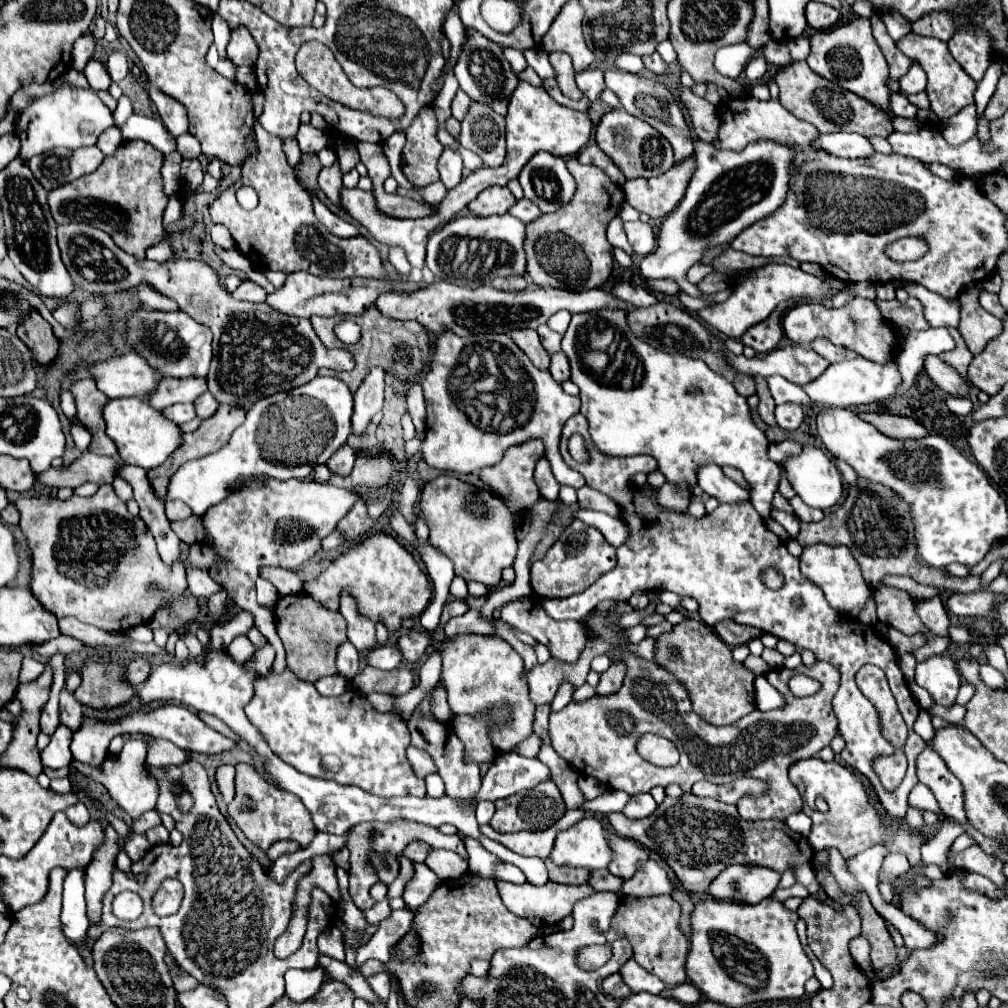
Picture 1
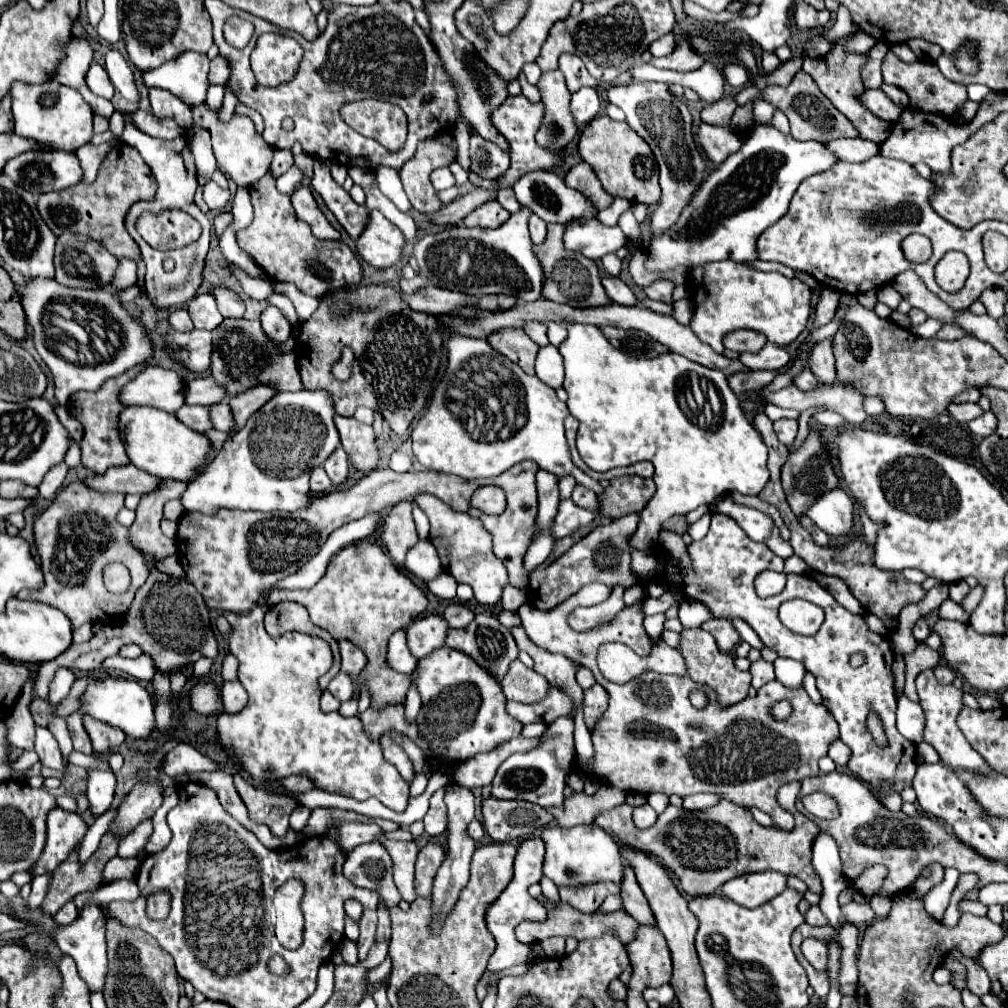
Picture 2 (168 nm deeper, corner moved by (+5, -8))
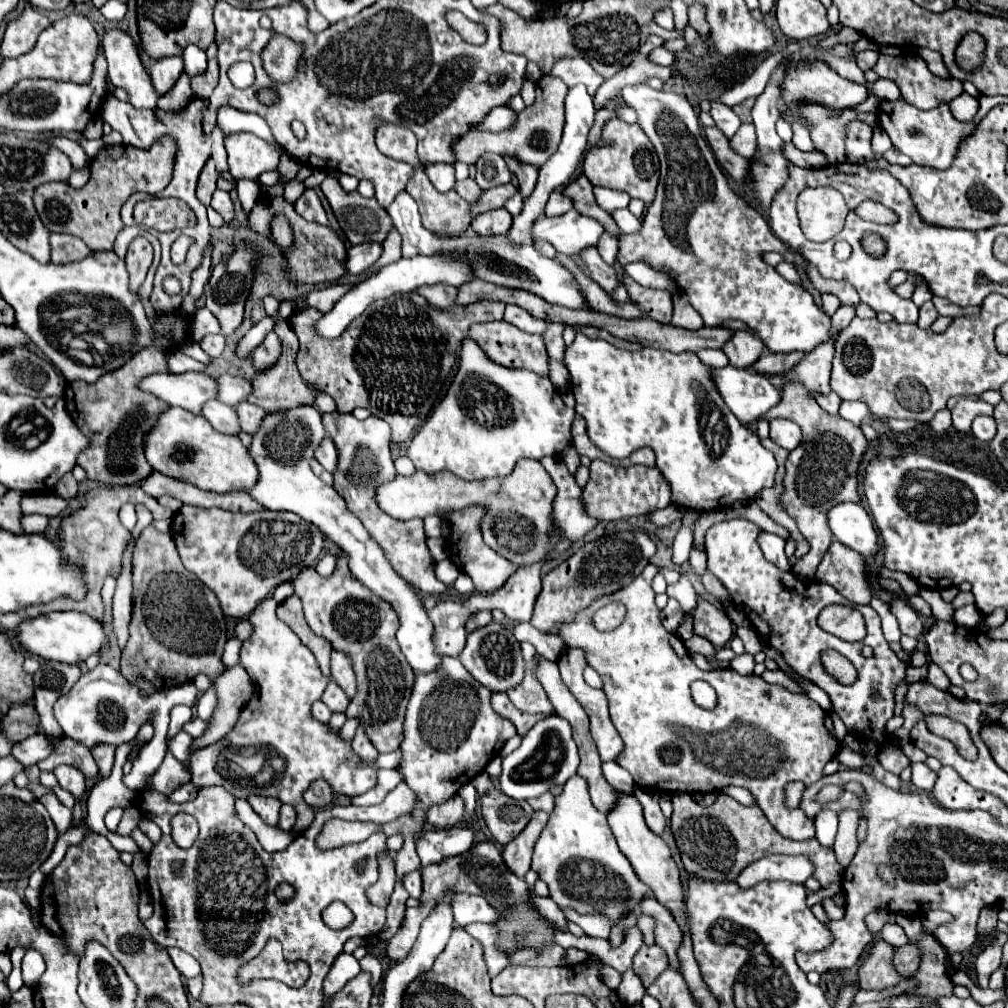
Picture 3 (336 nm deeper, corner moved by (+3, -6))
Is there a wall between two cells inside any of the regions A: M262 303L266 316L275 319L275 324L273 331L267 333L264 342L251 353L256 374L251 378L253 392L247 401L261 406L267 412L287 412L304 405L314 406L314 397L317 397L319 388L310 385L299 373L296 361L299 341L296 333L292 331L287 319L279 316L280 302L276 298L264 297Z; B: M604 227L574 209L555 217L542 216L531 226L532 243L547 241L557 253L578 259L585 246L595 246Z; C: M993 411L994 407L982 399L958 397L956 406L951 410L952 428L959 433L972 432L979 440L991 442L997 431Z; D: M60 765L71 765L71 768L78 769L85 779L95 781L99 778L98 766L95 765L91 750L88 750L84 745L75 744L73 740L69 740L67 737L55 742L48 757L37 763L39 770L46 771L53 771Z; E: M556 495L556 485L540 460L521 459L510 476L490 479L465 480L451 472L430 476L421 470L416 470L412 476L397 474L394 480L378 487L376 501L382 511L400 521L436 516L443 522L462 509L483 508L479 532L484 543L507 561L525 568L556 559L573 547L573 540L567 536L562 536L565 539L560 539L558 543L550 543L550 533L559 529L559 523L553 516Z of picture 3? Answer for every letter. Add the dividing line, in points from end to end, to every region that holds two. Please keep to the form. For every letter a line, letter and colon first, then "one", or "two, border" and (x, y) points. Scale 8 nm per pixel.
A: two, border (273, 331), (280, 342), (279, 357), (270, 368), (256, 374)
B: one
C: two, border (992, 416), (978, 415), (971, 422), (971, 431)
D: one
E: one

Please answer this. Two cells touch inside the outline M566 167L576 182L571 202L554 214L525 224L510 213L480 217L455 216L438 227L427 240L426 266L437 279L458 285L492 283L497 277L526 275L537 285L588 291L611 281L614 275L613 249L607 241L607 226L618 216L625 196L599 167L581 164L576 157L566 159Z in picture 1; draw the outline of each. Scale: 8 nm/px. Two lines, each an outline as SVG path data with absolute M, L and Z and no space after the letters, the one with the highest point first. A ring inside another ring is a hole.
M576 157L566 159L566 167L576 182L571 202L554 214L543 214L539 220L526 224L526 277L537 285L588 291L611 281L614 275L613 249L607 241L607 226L618 216L625 196L622 187L613 184L599 167L581 164Z
M510 213L480 217L455 216L438 227L427 240L426 266L437 279L458 285L492 283L497 277L526 275L526 224Z

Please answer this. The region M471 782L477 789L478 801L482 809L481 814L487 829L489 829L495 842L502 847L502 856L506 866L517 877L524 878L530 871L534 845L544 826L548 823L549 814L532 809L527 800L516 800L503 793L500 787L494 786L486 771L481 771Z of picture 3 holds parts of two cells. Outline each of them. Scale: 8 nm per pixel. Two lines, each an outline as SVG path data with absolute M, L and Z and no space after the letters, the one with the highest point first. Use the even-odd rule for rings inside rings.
M481 771L471 782L477 789L487 829L500 847L507 845L528 825L534 809L527 800L516 800L495 787L486 771Z
M534 810L528 825L521 829L520 834L516 835L510 843L502 847L504 862L517 877L524 878L530 871L535 842L548 823L548 818L548 813Z

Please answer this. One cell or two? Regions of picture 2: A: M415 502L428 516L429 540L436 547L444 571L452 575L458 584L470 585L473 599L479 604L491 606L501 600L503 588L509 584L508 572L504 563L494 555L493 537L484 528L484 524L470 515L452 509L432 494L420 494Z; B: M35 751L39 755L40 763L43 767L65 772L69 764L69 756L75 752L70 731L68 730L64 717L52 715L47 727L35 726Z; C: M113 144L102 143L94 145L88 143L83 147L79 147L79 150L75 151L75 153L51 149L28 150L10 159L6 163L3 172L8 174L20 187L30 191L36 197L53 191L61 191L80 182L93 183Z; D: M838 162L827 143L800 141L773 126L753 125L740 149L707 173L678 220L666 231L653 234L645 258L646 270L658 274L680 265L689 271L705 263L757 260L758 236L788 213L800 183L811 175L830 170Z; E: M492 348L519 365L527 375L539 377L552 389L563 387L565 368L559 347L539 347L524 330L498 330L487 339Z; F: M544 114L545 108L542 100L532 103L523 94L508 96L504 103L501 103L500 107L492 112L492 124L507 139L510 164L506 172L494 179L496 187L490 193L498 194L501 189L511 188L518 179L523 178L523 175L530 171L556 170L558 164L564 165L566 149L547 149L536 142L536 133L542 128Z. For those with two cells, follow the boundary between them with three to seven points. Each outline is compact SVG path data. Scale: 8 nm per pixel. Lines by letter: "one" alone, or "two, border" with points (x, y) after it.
A: one
B: two, border (46, 728), (57, 742), (62, 763), (65, 766)
C: two, border (74, 154), (77, 156), (83, 170), (82, 181)
D: one
E: two, border (541, 348), (534, 359), (535, 375)
F: one

